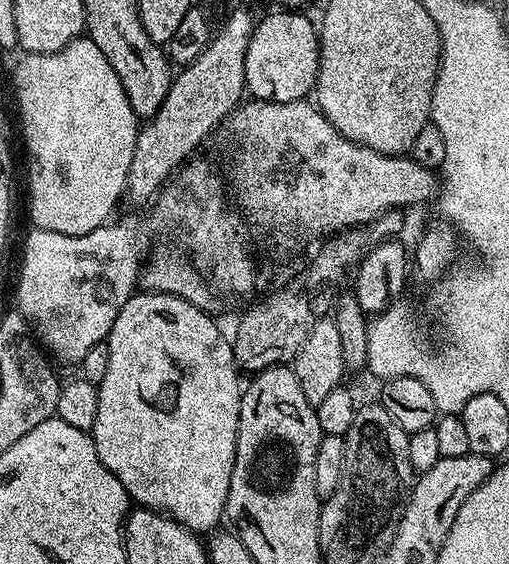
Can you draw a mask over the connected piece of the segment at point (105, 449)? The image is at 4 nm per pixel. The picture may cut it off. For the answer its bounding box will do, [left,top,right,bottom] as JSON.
[93,291,241,533]

